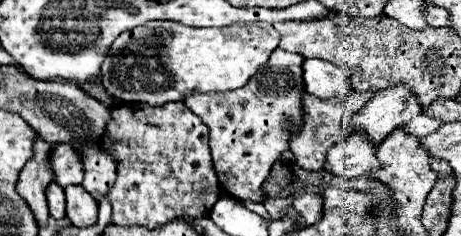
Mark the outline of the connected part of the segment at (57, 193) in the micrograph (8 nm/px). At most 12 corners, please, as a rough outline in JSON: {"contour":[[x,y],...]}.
{"contour":[[57,182],[45,190],[49,214],[65,218],[65,192]]}

